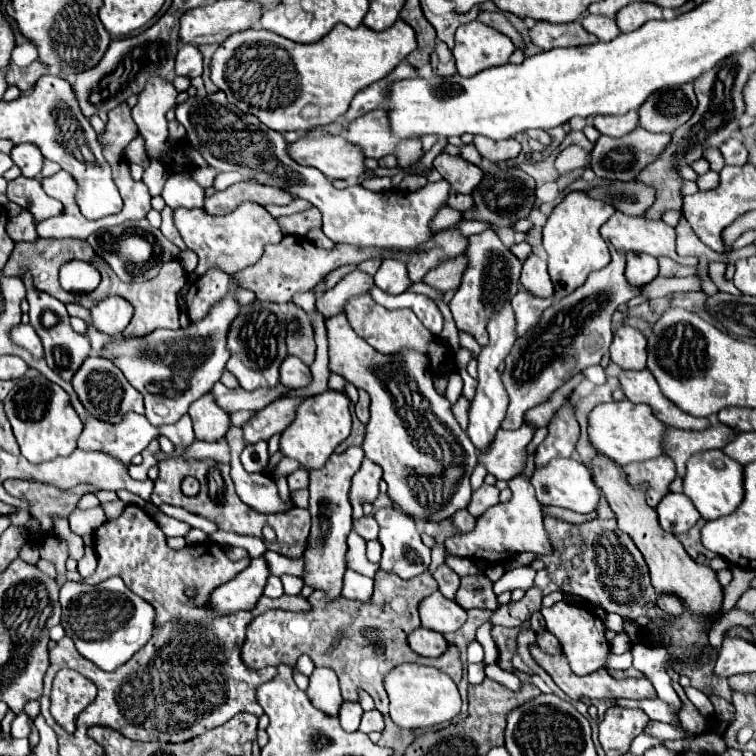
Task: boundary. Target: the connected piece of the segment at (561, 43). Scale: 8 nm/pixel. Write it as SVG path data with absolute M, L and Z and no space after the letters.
M536 21L530 29L530 39L540 49L554 49L554 47L578 47L596 43L598 37L590 35L578 21L564 23L564 25L548 25L546 21Z

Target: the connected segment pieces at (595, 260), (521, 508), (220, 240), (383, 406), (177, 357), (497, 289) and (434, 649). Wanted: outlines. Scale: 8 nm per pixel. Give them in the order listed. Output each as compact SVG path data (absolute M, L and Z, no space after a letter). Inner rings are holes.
M572 191L562 203L554 207L544 225L544 249L548 253L548 273L556 287L556 297L564 297L580 287L592 271L600 271L608 265L610 251L600 237L600 227L616 213L612 203L588 197L584 191Z
M518 475L512 481L508 481L508 485L514 493L510 503L498 503L492 509L484 511L476 519L476 529L472 529L472 533L454 533L444 541L446 549L452 555L468 557L474 561L504 564L510 555L522 553L522 551L552 553L552 545L542 525L542 505L538 503L530 481Z
M240 203L232 213L212 217L200 209L174 209L174 225L178 227L184 243L192 249L200 261L196 267L198 277L204 275L210 267L220 267L226 273L236 273L248 265L260 261L264 247L280 243L284 237L276 219L258 203Z
M344 313L330 317L326 321L326 329L330 345L330 371L352 381L358 389L368 391L372 399L370 421L366 427L362 449L370 461L382 467L384 481L388 483L388 495L394 501L394 505L414 517L432 519L434 523L454 515L456 509L464 509L470 503L472 495L470 475L476 467L476 447L456 423L448 399L436 393L432 385L432 369L428 365L428 359L422 353L418 353L418 367L410 367L406 355L378 353L362 337L356 337L356 331L352 329Z
M232 281L228 293L218 305L212 305L208 317L190 323L186 329L156 329L142 339L120 337L104 349L102 357L116 361L126 379L144 395L146 417L152 425L168 425L180 419L188 411L190 403L208 393L220 379L228 363L228 325L232 325L236 313L240 313L240 303L236 301L236 293L240 289L238 281Z
M486 229L486 231L478 233L478 235L470 235L468 237L468 249L466 249L464 255L468 259L468 265L466 265L462 283L460 283L456 295L450 301L450 311L454 315L454 321L456 321L458 329L474 335L480 345L486 345L488 343L486 323L496 313L494 303L510 301L518 293L522 263L500 241L500 237L492 229Z
M418 627L416 631L412 631L408 635L408 643L412 651L424 657L440 657L448 649L448 641L444 639L444 635L436 631L428 631L424 627Z

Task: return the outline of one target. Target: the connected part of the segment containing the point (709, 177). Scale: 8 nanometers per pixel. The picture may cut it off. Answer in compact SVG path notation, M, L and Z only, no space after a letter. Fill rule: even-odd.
M708 171L708 173L700 175L696 183L698 183L700 191L708 191L708 189L712 189L712 187L718 185L718 173L716 171Z

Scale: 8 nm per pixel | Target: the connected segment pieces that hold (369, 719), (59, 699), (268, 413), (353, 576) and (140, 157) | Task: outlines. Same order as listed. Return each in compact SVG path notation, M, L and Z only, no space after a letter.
M372 709L372 711L366 711L362 715L362 721L360 721L360 731L362 733L370 733L370 731L382 731L384 729L384 721L382 721L382 715Z
M62 669L54 677L50 713L64 731L74 731L76 717L90 701L94 701L94 697L96 687L92 681L80 677L80 673L72 669Z
M276 399L272 401L272 405L268 405L264 411L258 411L252 419L250 425L248 421L242 425L242 433L244 433L244 443L246 445L254 445L258 441L268 441L272 435L282 433L290 423L292 423L292 415L298 407L300 399Z
M352 571L344 575L344 587L342 587L342 597L354 599L354 601L370 601L374 593L374 579Z
M138 135L124 151L124 155L128 153L128 161L130 163L138 163L142 167L148 167L148 159L146 159L146 149L144 149L144 137Z

